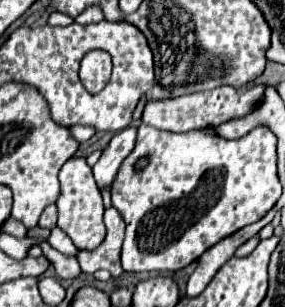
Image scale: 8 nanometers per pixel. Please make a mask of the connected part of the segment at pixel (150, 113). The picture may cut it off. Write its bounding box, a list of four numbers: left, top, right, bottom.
[143,87,261,133]

